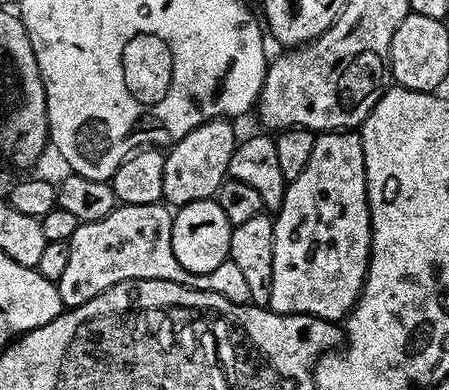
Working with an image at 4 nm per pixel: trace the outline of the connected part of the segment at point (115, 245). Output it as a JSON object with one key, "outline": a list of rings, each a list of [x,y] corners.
{"outline":[[[162,201],[132,206],[119,204],[101,220],[81,222],[69,242],[69,265],[57,283],[64,307],[80,306],[113,288],[113,284],[142,278],[169,280],[194,290],[208,290],[242,306],[251,302],[249,284],[235,262],[225,261],[208,274],[189,272],[173,256],[172,236],[173,210]]]}

